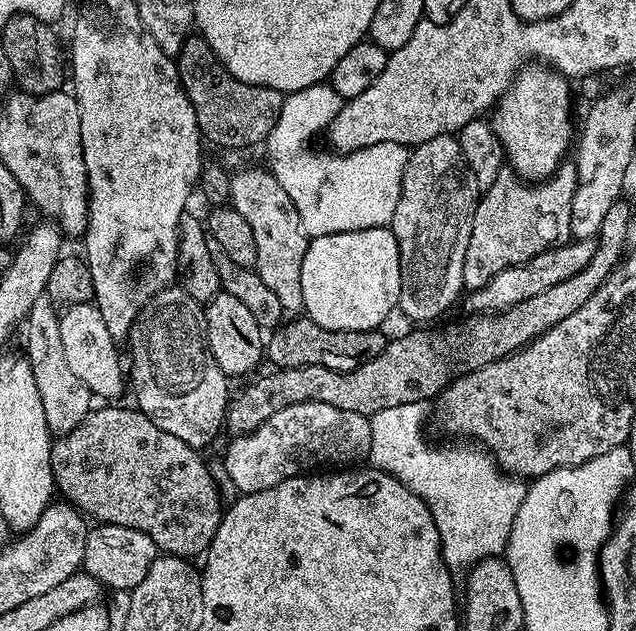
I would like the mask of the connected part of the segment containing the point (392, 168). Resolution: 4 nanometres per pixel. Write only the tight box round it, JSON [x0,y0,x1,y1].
[267,84,410,239]

